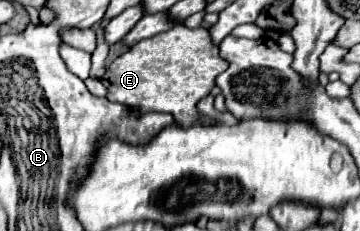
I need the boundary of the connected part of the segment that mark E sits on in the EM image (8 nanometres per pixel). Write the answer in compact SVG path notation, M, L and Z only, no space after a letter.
M178 24L168 32L140 40L126 54L118 56L108 66L101 82L107 86L106 98L110 102L124 104L138 114L168 112L178 126L190 128L200 116L196 104L210 94L216 76L226 68L228 62L220 58L218 46L212 42L208 30Z

